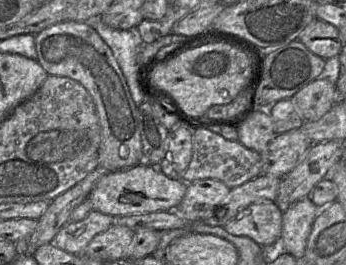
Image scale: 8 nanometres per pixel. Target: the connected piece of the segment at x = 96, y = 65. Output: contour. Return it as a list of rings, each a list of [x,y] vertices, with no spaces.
[[[64,21],[35,35],[35,60],[50,76],[64,76],[78,81],[91,95],[96,106],[101,142],[99,166],[118,171],[146,163],[142,150],[140,116],[127,81],[110,47],[84,22]]]

